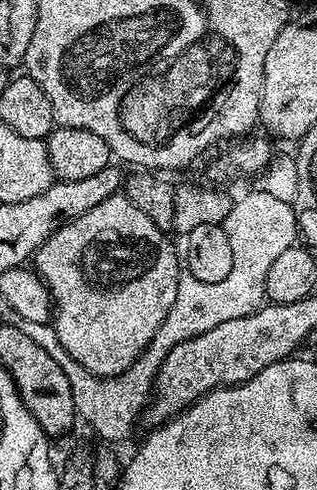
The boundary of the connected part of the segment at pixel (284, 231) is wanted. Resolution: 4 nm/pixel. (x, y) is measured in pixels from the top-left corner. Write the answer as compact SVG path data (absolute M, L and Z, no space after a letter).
M261 191L253 192L244 194L239 201L235 200L221 223L224 231L228 231L228 244L232 246L232 271L228 271L228 279L220 279L220 283L200 283L194 280L192 274L179 272L172 311L168 311L164 323L160 323L156 335L152 335L152 343L148 343L136 363L132 363L132 367L128 367L128 371L118 377L98 377L80 367L80 363L76 363L76 359L72 359L72 355L68 355L68 351L60 347L60 339L53 324L17 322L20 331L24 331L28 339L36 339L39 347L44 347L44 351L48 351L48 355L52 355L52 359L60 363L60 371L68 375L78 417L86 420L106 440L103 442L122 441L133 431L134 420L143 416L151 400L160 363L168 355L168 351L172 351L172 347L196 335L204 335L204 331L212 331L212 327L228 323L228 319L240 319L262 308L265 275L272 263L295 244L299 231L291 202L276 199Z

